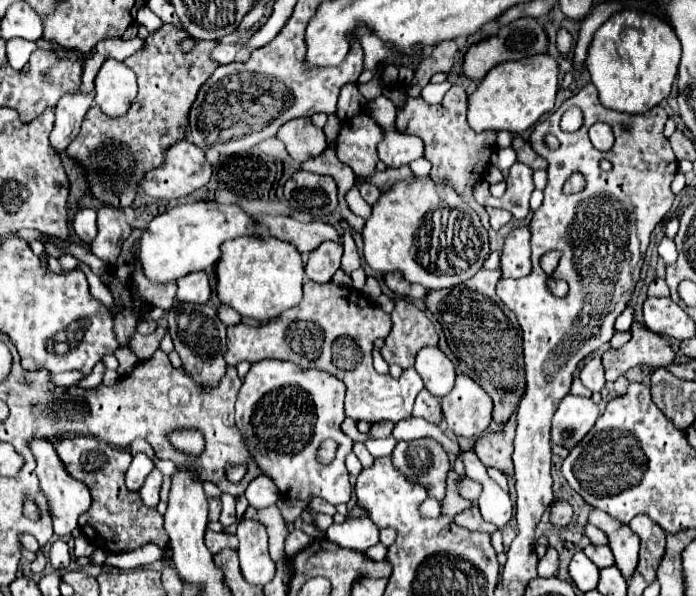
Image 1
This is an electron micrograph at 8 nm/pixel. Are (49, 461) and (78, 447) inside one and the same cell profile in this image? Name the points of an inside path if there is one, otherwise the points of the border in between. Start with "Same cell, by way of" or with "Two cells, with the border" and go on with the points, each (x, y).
Two cells, with the border (52, 441), (62, 463), (65, 465), (66, 471), (73, 475), (74, 479), (82, 481), (90, 490), (91, 502)

